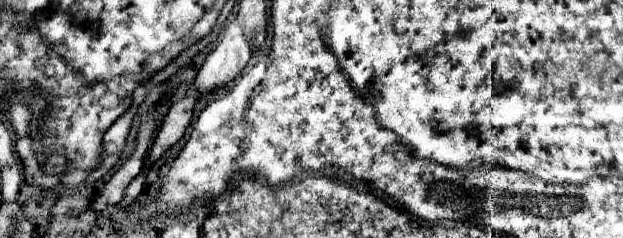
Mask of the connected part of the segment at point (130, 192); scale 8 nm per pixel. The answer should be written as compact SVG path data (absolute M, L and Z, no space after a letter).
M140 173L140 175L126 187L126 195L124 195L124 199L120 201L120 207L128 207L128 205L140 195L142 185L144 185L144 179L146 179L146 173Z

